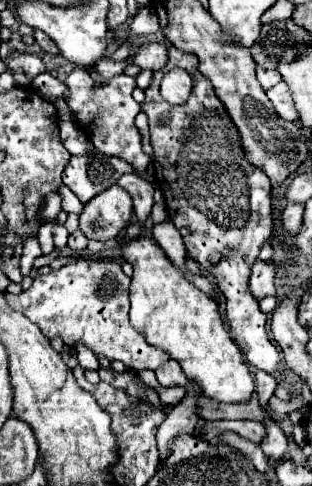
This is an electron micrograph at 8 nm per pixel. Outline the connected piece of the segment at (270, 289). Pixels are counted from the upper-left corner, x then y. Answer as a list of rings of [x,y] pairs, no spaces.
[[[256,260],[250,268],[250,290],[254,294],[256,300],[262,300],[266,296],[274,296],[276,294],[276,276],[274,276],[274,268],[272,264],[266,264],[262,260]]]

